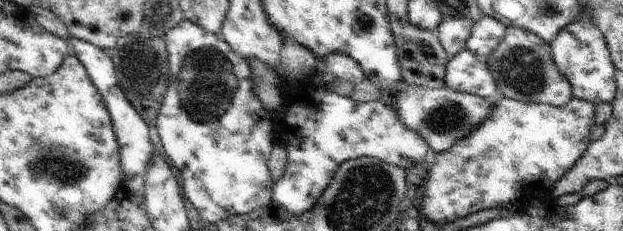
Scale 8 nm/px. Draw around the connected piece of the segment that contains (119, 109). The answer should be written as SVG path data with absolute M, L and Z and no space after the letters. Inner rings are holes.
M67 36L64 40L69 47L69 55L77 57L81 62L81 65L87 70L90 81L97 87L97 91L101 93L101 97L107 105L107 111L111 115L113 129L115 129L115 137L117 137L117 143L119 143L121 169L125 173L125 179L133 179L135 175L144 175L149 163L151 163L154 145L150 138L148 125L145 125L145 120L137 113L135 105L131 105L131 101L125 97L125 93L119 85L114 63L104 50L95 47L92 43L71 36Z

